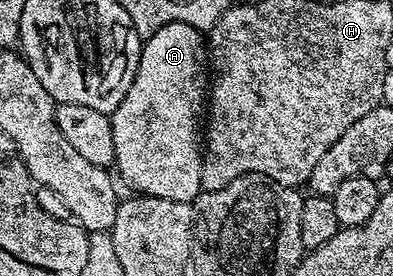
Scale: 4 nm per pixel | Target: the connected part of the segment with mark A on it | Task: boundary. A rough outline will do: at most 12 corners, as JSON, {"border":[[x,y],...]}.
{"border":[[144,38],[111,114],[115,169],[146,197],[203,191],[207,41]]}

